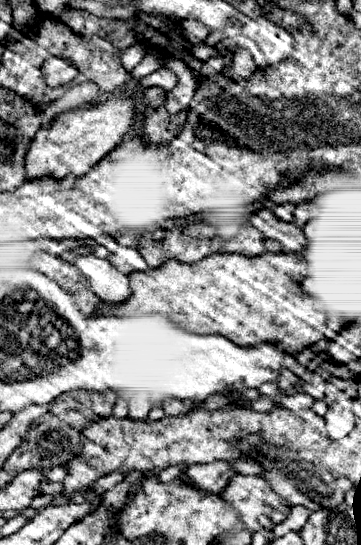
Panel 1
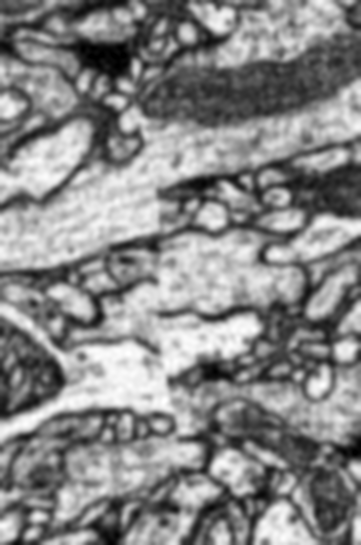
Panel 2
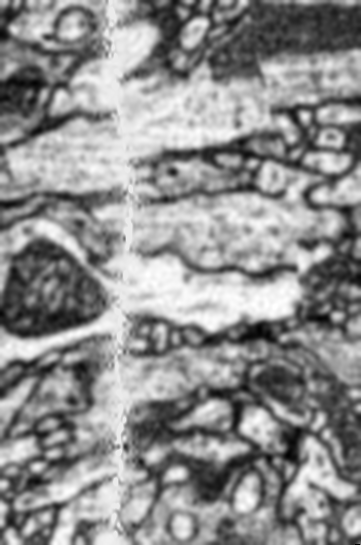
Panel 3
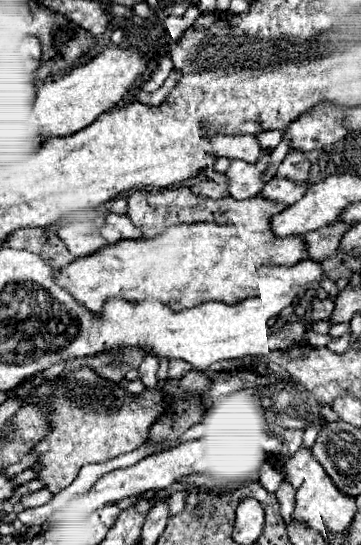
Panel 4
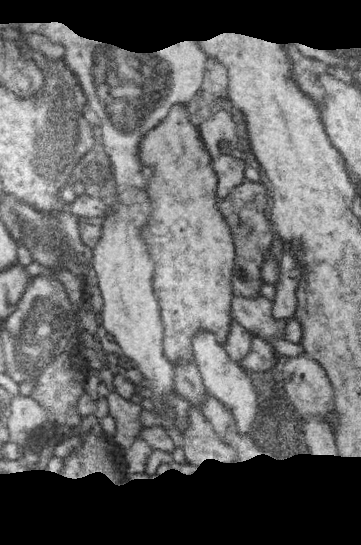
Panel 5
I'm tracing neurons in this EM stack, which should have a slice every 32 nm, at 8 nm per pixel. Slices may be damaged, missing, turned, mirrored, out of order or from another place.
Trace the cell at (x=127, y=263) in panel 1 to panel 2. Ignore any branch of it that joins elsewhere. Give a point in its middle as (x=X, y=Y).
(x=97, y=285)

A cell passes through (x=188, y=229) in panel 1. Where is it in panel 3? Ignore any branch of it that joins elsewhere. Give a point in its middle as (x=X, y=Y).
(x=229, y=160)

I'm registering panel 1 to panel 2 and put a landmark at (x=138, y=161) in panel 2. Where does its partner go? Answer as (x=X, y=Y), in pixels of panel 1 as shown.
(x=179, y=141)

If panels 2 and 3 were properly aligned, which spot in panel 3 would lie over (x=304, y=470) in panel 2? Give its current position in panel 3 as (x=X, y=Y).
(x=334, y=411)

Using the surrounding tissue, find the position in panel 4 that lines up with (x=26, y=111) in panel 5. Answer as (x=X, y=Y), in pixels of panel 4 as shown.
(x=53, y=428)

